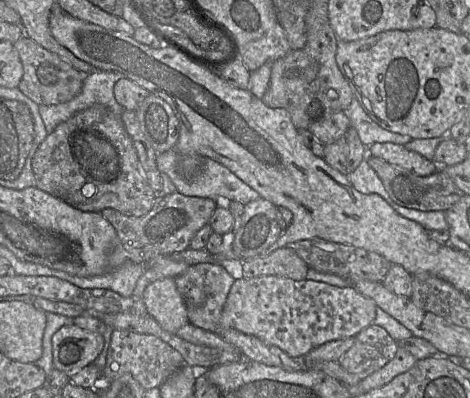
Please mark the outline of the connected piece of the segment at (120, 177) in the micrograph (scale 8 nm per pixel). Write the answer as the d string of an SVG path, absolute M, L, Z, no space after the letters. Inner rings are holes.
M100 104L60 123L40 144L31 165L35 187L84 212L110 208L127 216L142 217L152 209L158 196L142 172L121 116Z

